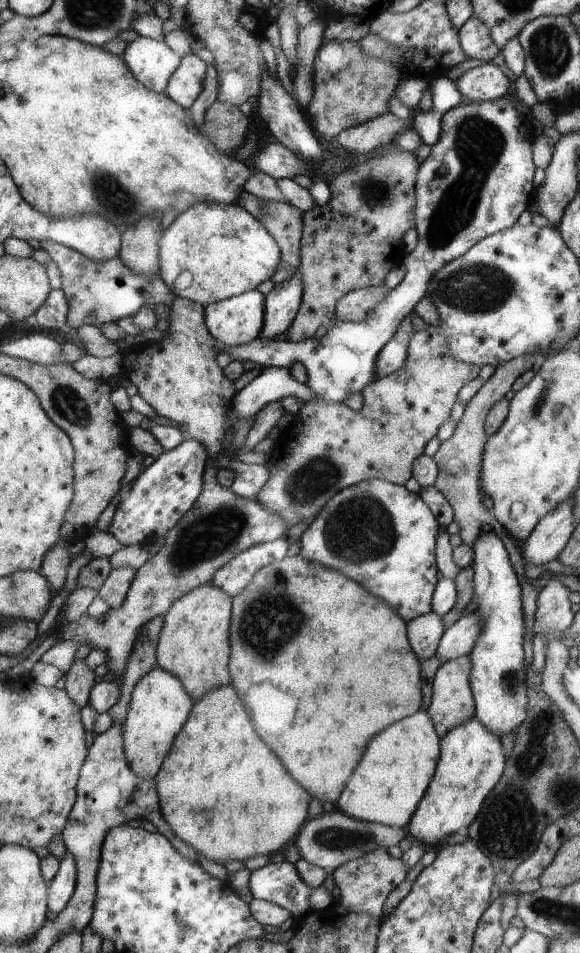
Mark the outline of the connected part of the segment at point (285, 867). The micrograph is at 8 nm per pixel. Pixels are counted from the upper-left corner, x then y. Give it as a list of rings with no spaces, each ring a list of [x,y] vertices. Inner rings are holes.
[[[286,861],[265,864],[250,872],[248,886],[254,899],[275,904],[293,917],[309,912],[307,898],[312,889],[303,884],[294,864]]]

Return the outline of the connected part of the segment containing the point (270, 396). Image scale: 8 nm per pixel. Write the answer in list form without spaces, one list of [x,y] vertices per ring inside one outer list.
[[[266,367],[233,396],[231,410],[236,419],[249,418],[265,404],[293,396],[303,401],[313,401],[309,388],[298,382],[287,368]]]

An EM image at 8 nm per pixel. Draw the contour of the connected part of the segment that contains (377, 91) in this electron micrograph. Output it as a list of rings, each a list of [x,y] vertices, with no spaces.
[[[351,40],[322,42],[313,58],[311,74],[313,94],[311,94],[311,102],[306,109],[307,120],[311,122],[315,131],[331,138],[337,137],[343,130],[387,113],[387,102],[391,100],[399,81],[399,72],[391,64],[383,64],[367,56],[361,50],[359,41],[352,42]]]

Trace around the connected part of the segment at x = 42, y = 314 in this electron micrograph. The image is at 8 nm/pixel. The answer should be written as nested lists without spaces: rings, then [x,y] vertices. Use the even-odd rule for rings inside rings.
[[[53,289],[43,308],[34,315],[33,326],[38,330],[66,330],[69,312],[70,303],[64,290]]]

